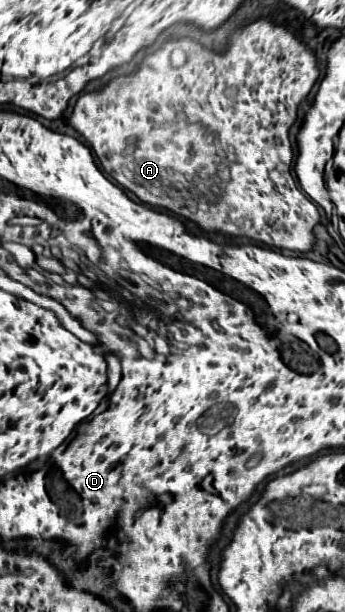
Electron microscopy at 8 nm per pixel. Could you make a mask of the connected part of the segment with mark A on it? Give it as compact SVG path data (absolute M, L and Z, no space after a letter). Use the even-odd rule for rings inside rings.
M263 18L263 20L257 20L257 22L253 22L253 24L251 24L251 26L247 26L247 28L243 28L243 30L241 30L241 32L237 32L237 34L235 34L235 36L233 36L233 40L231 40L231 44L229 44L229 50L227 50L227 54L223 54L223 56L221 56L221 54L211 54L211 50L205 50L205 48L203 48L203 50L201 50L201 46L199 46L199 44L197 44L197 42L195 42L195 40L189 40L189 38L185 38L185 40L169 40L169 42L165 42L165 44L163 44L163 48L161 48L161 50L159 50L159 52L157 52L157 56L155 56L155 58L153 58L153 60L151 60L151 58L147 58L147 60L145 60L145 62L143 62L143 61L142 61L142 62L141 62L141 64L140 64L140 65L139 65L139 66L141 66L141 70L139 70L139 72L137 72L137 76L135 76L135 78L137 78L137 80L135 80L135 86L133 86L133 84L131 84L131 82L129 82L129 78L125 78L125 76L131 76L131 74L129 74L129 75L123 75L123 76L119 76L119 77L116 77L116 78L114 78L114 79L112 79L112 80L111 80L111 81L110 81L110 82L109 82L109 83L108 83L108 84L107 84L107 85L106 85L106 86L105 86L105 87L104 87L104 88L103 88L103 90L101 90L101 92L91 92L91 94L81 94L81 96L79 96L79 100L77 100L77 104L75 104L75 108L73 108L73 114L71 114L71 118L69 118L69 122L71 122L71 126L73 126L73 128L75 128L75 130L77 130L77 132L79 132L79 134L81 134L81 136L83 136L83 138L85 138L85 140L87 140L87 142L89 142L89 144L91 144L91 148L93 148L93 150L95 150L95 154L97 154L97 158L99 158L99 162L101 162L101 166L103 166L103 170L105 170L105 172L107 172L107 174L109 174L109 176L111 176L111 178L113 178L113 180L115 180L115 182L117 182L117 184L119 184L119 186L123 186L123 188L125 188L125 190L129 190L129 192L133 192L133 194L135 194L135 196L139 196L139 198L141 198L141 200L143 200L143 202L145 202L145 204L151 204L151 206L163 206L163 208L169 208L169 210L173 210L173 212L175 212L175 214L179 214L179 216L183 216L183 218L187 218L187 220L193 220L193 222L195 222L195 224L199 224L199 226L201 226L201 228L203 228L203 230L205 230L205 232L221 232L221 234L229 234L229 236L245 236L245 238L253 238L253 240L257 240L257 242L263 242L263 244L267 244L267 246L275 246L275 248L281 248L281 250L283 250L283 248L287 248L287 250L297 250L297 252L307 252L307 250L311 250L311 248L313 248L313 244L315 244L315 238L313 238L313 226L315 226L315 224L317 224L317 222L319 222L319 212L317 212L317 206L315 206L315 204L313 204L313 202L311 202L311 200L309 200L309 198L307 198L307 196L305 196L305 194L303 194L303 192L301 192L301 190L297 190L297 186L295 186L295 180L293 180L293 176L291 176L291 162L293 162L293 148L291 148L291 142L289 142L289 128L291 128L291 124L293 124L293 122L295 122L295 118L297 118L297 106L299 106L299 102L303 102L303 100L305 100L305 96L307 96L307 94L309 94L309 90L311 90L311 88L313 88L313 84L315 84L315 80L317 80L317 78L319 78L319 74L321 74L321 68L319 68L319 64L317 64L317 56L315 56L315 54L313 54L313 50L309 50L309 48L307 48L307 46L305 46L305 44L303 44L303 42L301 42L301 40L299 40L299 38L297 38L297 36L295 36L295 34L291 34L291 32L289 32L289 30L287 30L287 28L283 28L283 26L273 26L273 24L271 24L271 22L269 22L269 20L265 20L265 18ZM229 150L233 150L233 154L235 154L235 160L229 160Z

